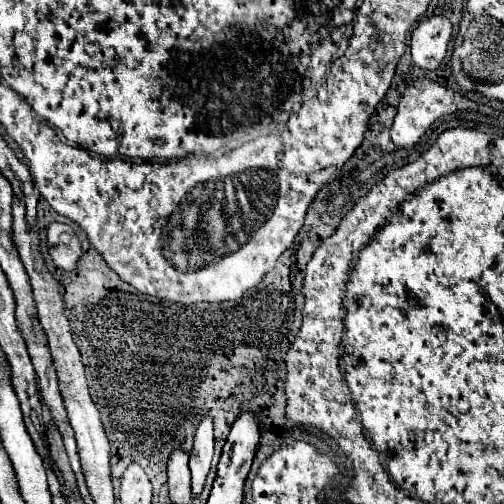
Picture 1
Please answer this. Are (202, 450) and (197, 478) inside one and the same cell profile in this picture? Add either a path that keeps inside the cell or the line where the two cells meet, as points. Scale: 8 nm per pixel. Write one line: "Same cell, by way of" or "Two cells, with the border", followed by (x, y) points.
Same cell, by way of (198, 477)

